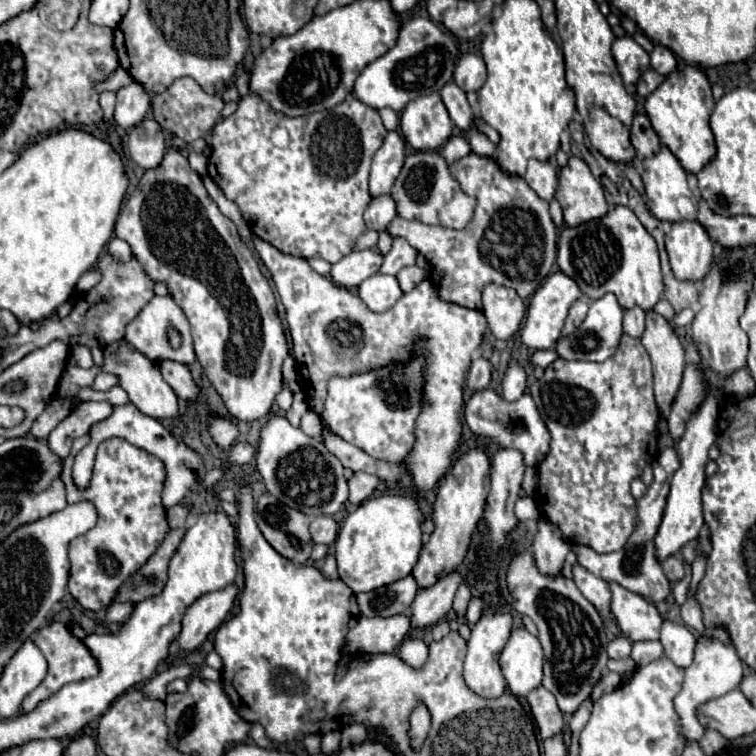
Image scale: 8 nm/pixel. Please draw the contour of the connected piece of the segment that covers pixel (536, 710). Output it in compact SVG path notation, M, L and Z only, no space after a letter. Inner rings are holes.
M538 687L534 691L530 691L530 695L526 697L532 709L532 715L536 719L538 731L540 731L540 739L546 741L550 739L550 735L558 735L562 731L562 711L556 705L556 699L550 691L546 691L544 687Z

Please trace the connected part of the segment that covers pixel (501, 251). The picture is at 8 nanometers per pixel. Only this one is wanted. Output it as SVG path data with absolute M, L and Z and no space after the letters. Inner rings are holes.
M470 153L450 165L450 173L460 183L462 191L466 195L476 197L476 209L472 221L464 229L450 229L450 227L438 227L438 225L426 225L416 219L402 219L396 215L392 223L388 225L388 233L400 235L408 239L408 243L426 257L430 263L430 281L434 283L440 299L448 303L456 303L468 309L482 309L482 291L486 283L504 285L510 289L516 289L516 293L524 299L528 299L550 275L554 263L556 263L556 227L548 213L548 203L542 201L522 177L510 177L506 175L492 159L480 157L476 153Z

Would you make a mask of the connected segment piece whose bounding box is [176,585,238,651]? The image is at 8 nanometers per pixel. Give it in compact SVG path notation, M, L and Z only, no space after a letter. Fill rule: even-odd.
M228 585L222 591L206 593L200 599L196 599L182 617L182 631L176 639L180 649L194 651L196 647L200 647L206 635L224 621L224 617L234 605L236 595L238 595L238 587Z

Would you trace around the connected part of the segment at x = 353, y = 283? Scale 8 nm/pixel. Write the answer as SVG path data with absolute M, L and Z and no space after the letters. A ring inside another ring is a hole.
M352 251L350 255L342 257L330 269L330 279L338 283L338 287L356 289L364 279L374 275L382 265L382 255L376 251Z

